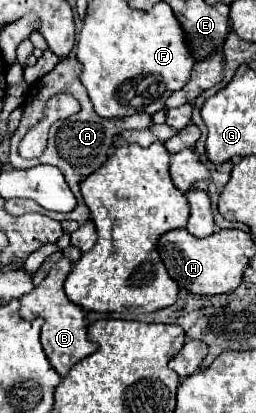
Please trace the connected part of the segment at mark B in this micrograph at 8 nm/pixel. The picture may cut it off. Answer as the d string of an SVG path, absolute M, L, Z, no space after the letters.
M62 259L62 261L54 263L54 267L48 271L46 279L20 299L20 317L22 319L36 319L36 317L44 319L42 333L40 333L42 347L44 347L44 353L46 353L48 361L52 363L52 367L62 377L70 371L72 365L76 365L78 361L82 361L84 357L92 355L98 349L96 343L90 343L88 337L86 337L86 325L84 325L82 307L74 305L64 295L64 287L62 285L64 285L64 279L68 277L70 269L72 269L72 263L68 259Z

